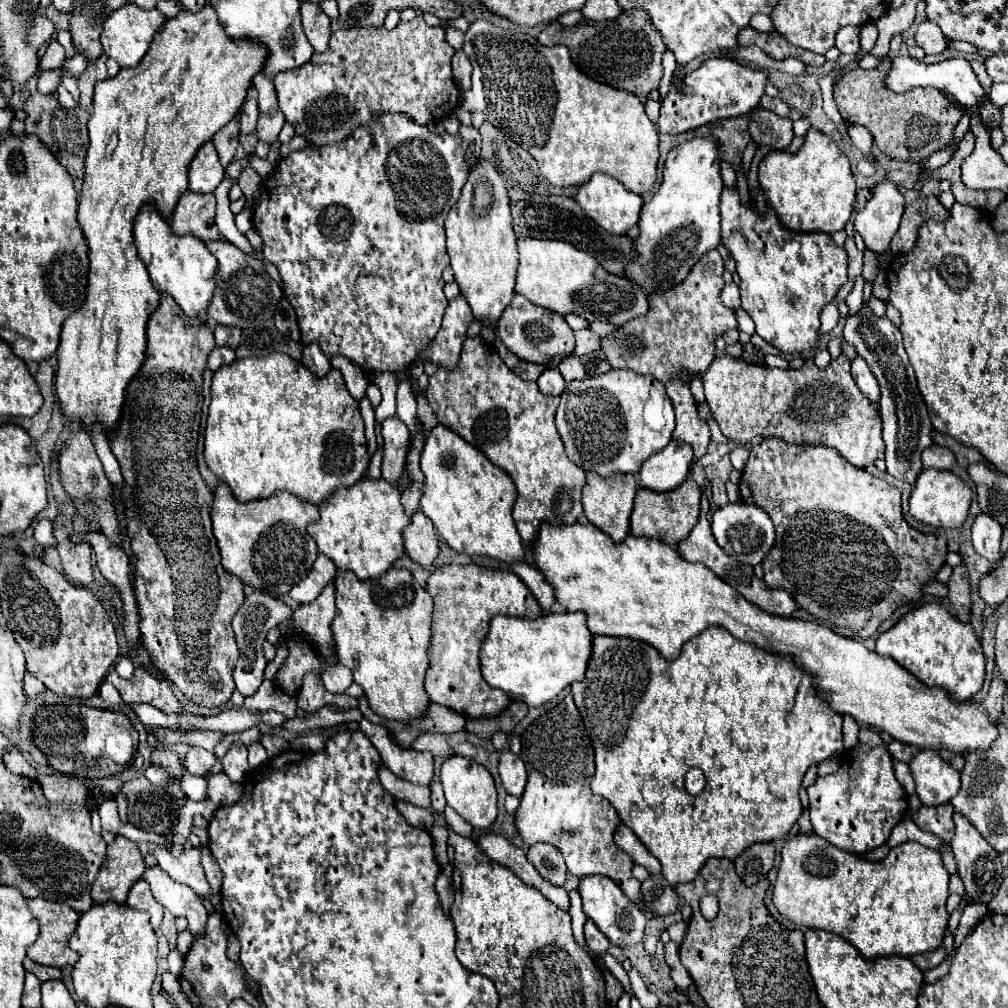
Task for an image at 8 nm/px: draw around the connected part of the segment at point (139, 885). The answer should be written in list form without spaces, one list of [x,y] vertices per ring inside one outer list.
[[[138,880],[138,882],[130,888],[126,904],[128,904],[130,908],[148,912],[148,914],[150,914],[150,924],[152,924],[154,930],[160,926],[162,916],[164,916],[164,906],[154,900],[154,896],[152,896],[152,892],[150,892],[150,886],[148,886],[144,880]]]

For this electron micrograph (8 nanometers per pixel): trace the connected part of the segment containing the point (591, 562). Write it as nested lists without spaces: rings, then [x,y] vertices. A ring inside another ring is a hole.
[[[542,524],[536,540],[532,542],[534,564],[538,566],[544,580],[554,588],[554,598],[568,612],[584,612],[588,630],[594,636],[630,636],[652,644],[666,660],[680,656],[682,644],[698,636],[708,626],[722,626],[730,630],[738,640],[756,644],[768,652],[792,654],[804,670],[814,674],[820,696],[840,712],[850,714],[856,722],[866,722],[872,728],[884,730],[894,736],[894,740],[918,746],[922,750],[952,750],[964,754],[970,750],[986,750],[998,738],[998,724],[990,720],[988,712],[978,702],[956,702],[946,690],[924,686],[912,674],[908,674],[892,658],[884,658],[868,650],[862,642],[844,638],[832,632],[826,626],[814,622],[802,622],[792,618],[772,616],[740,596],[732,586],[720,580],[704,564],[692,564],[680,558],[674,546],[668,546],[654,538],[636,538],[626,536],[624,542],[616,544],[606,532],[598,530],[594,524],[572,524],[572,526],[554,526]]]

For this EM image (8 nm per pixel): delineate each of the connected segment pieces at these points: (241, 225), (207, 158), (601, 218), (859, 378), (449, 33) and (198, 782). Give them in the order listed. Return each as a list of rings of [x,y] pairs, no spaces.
[[[242,210],[238,216],[236,216],[236,228],[246,234],[250,228],[252,228],[252,210]]]
[[[206,142],[190,162],[188,168],[188,188],[192,192],[214,192],[216,186],[224,180],[224,168],[220,166],[218,152],[212,142]]]
[[[594,174],[586,184],[582,184],[576,194],[576,202],[596,224],[600,224],[610,234],[626,234],[632,226],[636,226],[642,208],[642,198],[638,194],[626,190],[622,182],[606,174]]]
[[[856,356],[850,360],[850,366],[852,366],[852,378],[856,380],[858,388],[862,390],[862,394],[876,406],[880,408],[880,388],[876,384],[876,378],[872,376],[866,360],[862,356]]]
[[[444,26],[444,30],[446,30],[446,40],[456,48],[456,50],[462,50],[462,44],[464,44],[464,32],[460,32],[460,30],[456,30],[454,26]]]
[[[186,774],[178,782],[190,800],[204,800],[206,798],[206,780],[202,776]]]

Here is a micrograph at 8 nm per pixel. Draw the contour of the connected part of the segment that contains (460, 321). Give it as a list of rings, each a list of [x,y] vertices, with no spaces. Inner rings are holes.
[[[462,296],[450,300],[442,318],[440,332],[434,336],[428,348],[420,352],[420,360],[430,360],[438,368],[454,370],[460,360],[462,342],[466,340],[466,330],[472,320],[472,310]]]

